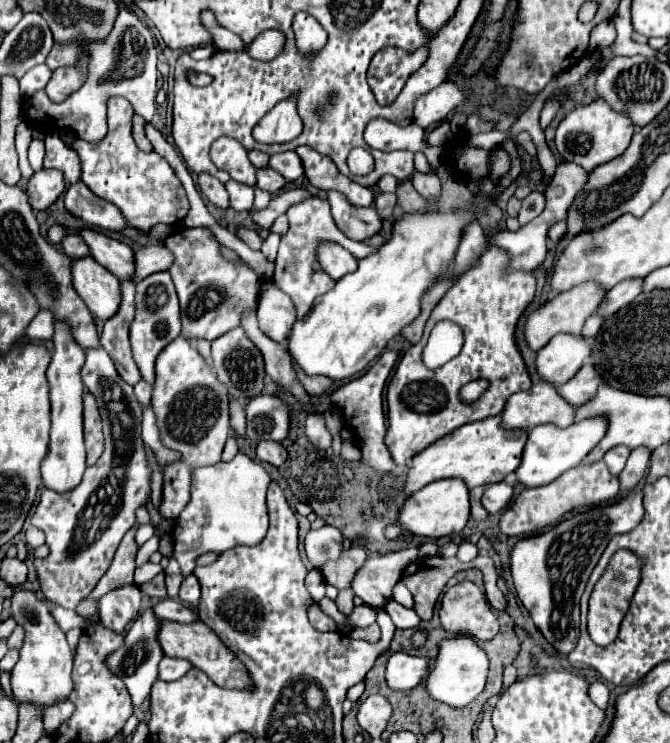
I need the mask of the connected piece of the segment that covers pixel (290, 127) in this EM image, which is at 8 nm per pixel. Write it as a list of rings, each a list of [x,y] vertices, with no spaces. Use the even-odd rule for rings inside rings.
[[[287,98],[283,102],[279,102],[269,114],[265,114],[261,118],[261,122],[255,126],[253,136],[259,142],[289,142],[293,138],[297,138],[303,130],[303,122],[297,114],[295,108],[295,98]]]

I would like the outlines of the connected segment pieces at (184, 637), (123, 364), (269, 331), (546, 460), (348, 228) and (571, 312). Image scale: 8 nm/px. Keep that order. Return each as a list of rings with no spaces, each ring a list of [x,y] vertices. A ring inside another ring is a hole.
[[[161,620],[159,632],[157,632],[157,642],[159,642],[165,656],[189,660],[195,668],[203,670],[221,688],[247,688],[247,686],[251,686],[249,674],[243,668],[243,664],[235,658],[235,654],[231,654],[231,650],[227,650],[219,642],[219,638],[203,622],[181,624],[181,622],[171,622],[171,620]]]
[[[131,278],[121,280],[121,306],[113,318],[105,320],[105,326],[101,332],[101,346],[111,356],[119,376],[131,386],[139,382],[141,378],[139,368],[135,366],[131,358],[129,334],[127,334],[127,326],[131,324],[131,318],[135,316],[133,296],[135,296],[135,282]]]
[[[269,280],[269,290],[261,294],[257,308],[259,328],[275,342],[283,342],[295,322],[295,306],[287,294],[277,290]]]
[[[595,416],[595,418],[585,418],[581,422],[575,422],[567,428],[559,428],[553,424],[541,424],[529,430],[529,438],[525,444],[523,460],[521,466],[515,470],[515,476],[521,484],[535,488],[535,486],[545,486],[553,480],[557,480],[563,472],[569,468],[575,468],[583,462],[583,458],[601,442],[609,426],[607,416]]]
[[[329,190],[325,194],[327,194],[327,202],[331,206],[331,216],[345,236],[361,242],[379,232],[381,218],[377,216],[373,206],[355,208],[345,200],[345,196],[341,192]]]
[[[583,282],[583,284],[579,284],[567,292],[561,292],[557,298],[553,298],[551,302],[547,302],[539,310],[535,310],[527,318],[527,324],[525,324],[525,336],[527,336],[531,350],[541,350],[559,332],[581,334],[585,320],[597,312],[605,294],[607,294],[607,290],[603,286],[599,286],[597,282]]]

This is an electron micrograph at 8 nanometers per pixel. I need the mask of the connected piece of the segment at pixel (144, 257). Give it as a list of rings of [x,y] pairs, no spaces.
[[[143,246],[135,252],[135,280],[143,280],[153,272],[169,270],[171,254],[165,246]]]

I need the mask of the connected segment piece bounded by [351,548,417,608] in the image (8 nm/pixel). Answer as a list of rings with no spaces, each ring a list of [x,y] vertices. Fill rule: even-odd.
[[[417,548],[399,550],[393,554],[371,554],[355,572],[351,588],[365,602],[375,608],[383,606],[383,598],[391,596],[391,588],[401,578],[405,566],[417,560]]]

